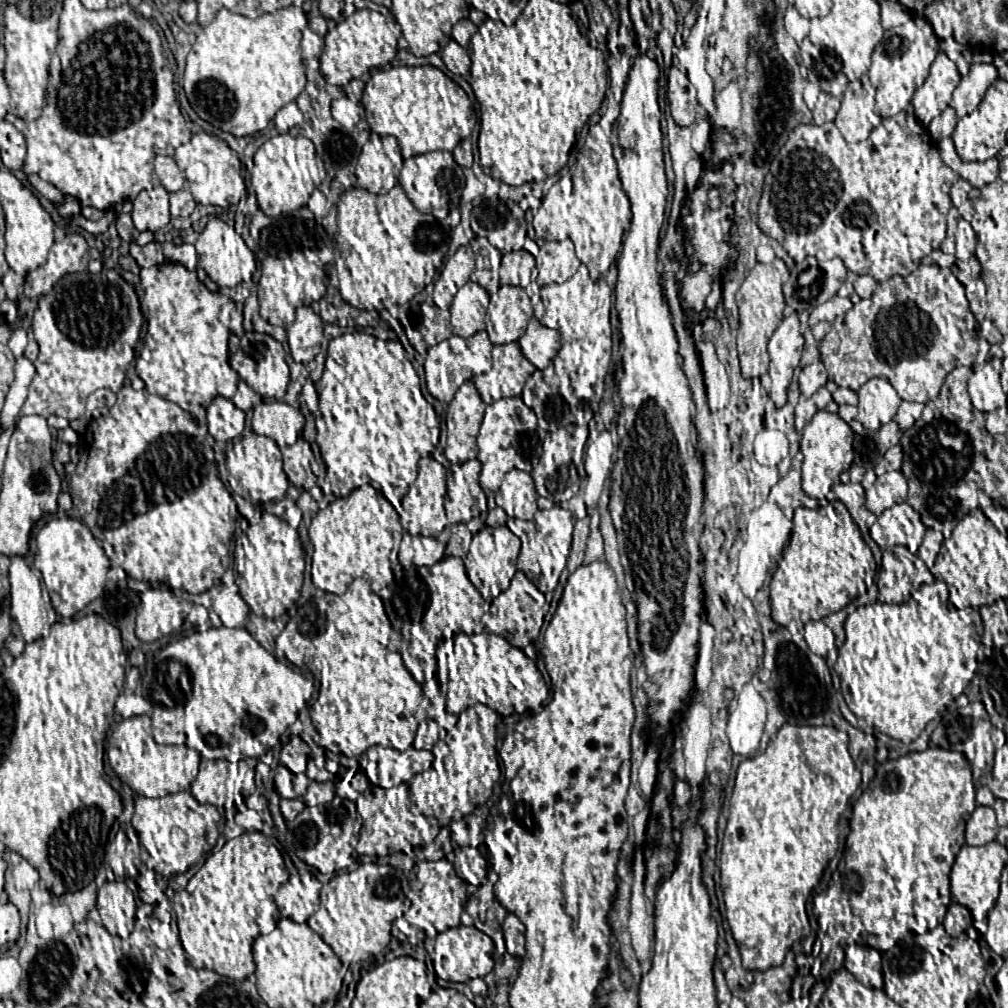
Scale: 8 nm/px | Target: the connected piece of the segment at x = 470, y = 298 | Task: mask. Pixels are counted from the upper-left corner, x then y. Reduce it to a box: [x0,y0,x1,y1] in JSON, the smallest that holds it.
[449,283,490,337]

